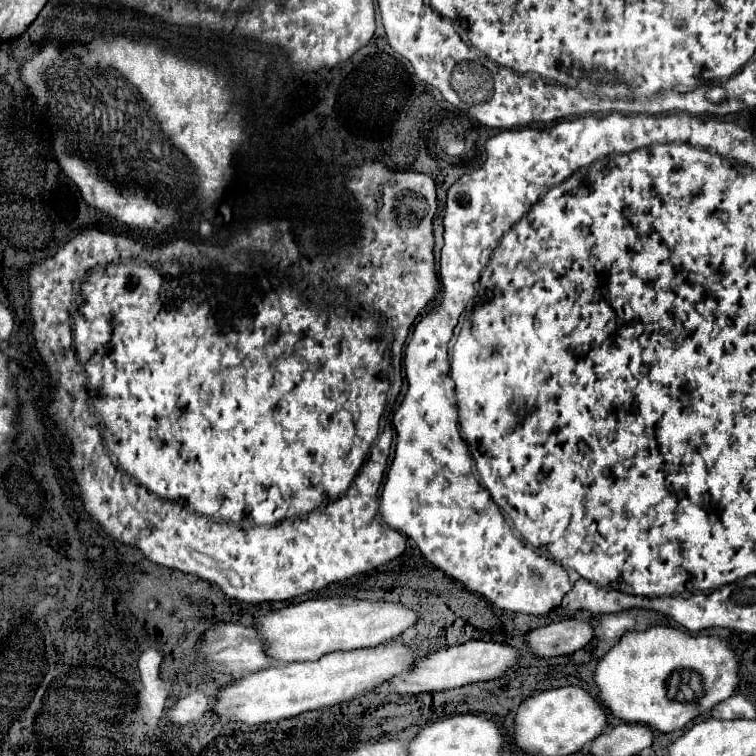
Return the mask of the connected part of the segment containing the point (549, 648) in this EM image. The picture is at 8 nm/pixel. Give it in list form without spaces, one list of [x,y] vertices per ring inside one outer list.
[[[563,620],[537,630],[531,630],[525,638],[527,648],[539,658],[567,656],[583,648],[593,638],[593,630],[585,620]]]

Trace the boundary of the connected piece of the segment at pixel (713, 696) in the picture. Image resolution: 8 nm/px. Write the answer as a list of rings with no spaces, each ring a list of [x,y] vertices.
[[[653,626],[645,632],[627,632],[601,658],[593,680],[599,688],[599,702],[615,718],[673,732],[735,694],[739,662],[729,644],[715,636],[693,636],[677,628]]]

